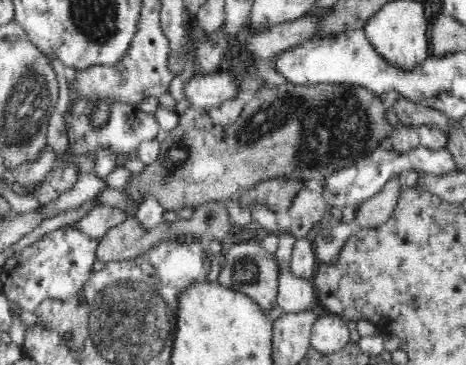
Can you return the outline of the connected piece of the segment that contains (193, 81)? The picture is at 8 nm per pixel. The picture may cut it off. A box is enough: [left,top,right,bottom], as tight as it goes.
[183,69,240,111]

